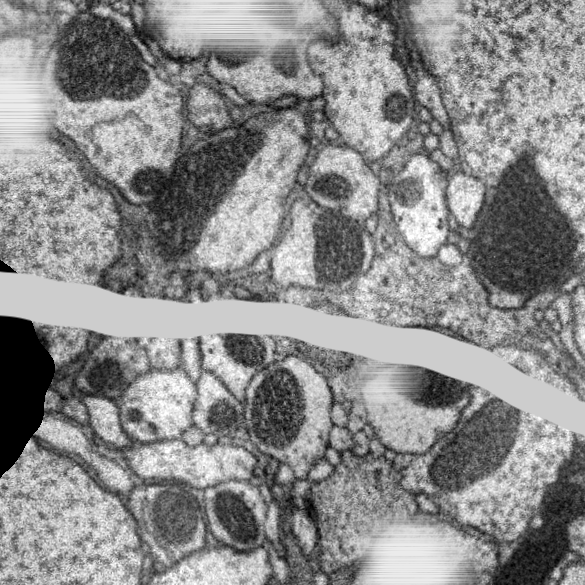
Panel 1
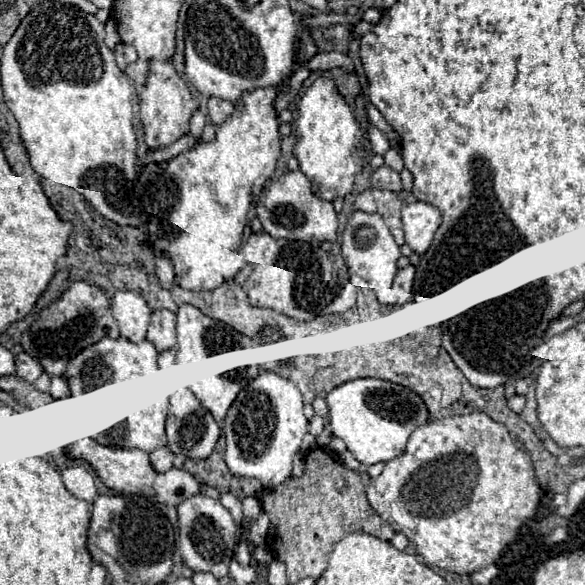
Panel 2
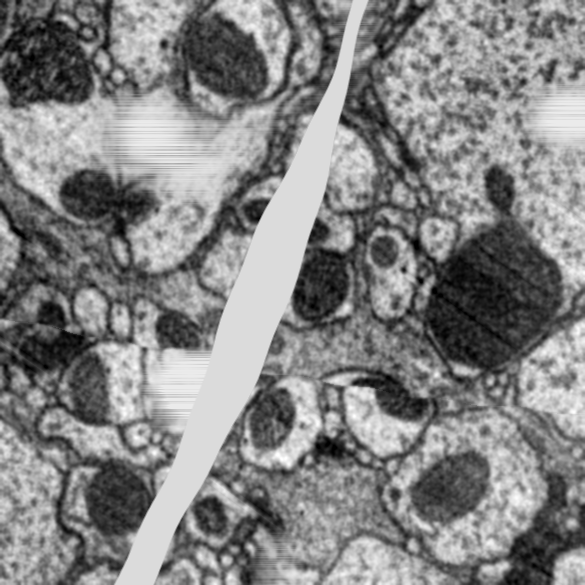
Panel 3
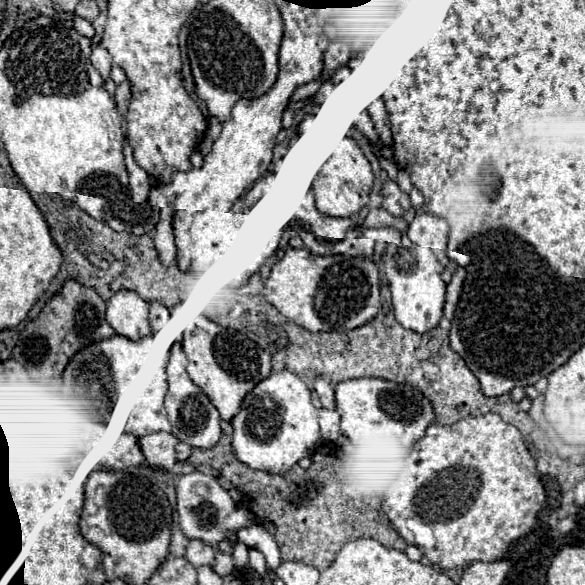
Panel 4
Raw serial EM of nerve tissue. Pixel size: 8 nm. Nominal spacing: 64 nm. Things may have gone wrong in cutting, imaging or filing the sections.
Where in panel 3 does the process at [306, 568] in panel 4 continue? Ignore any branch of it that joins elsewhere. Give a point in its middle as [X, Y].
[304, 580]

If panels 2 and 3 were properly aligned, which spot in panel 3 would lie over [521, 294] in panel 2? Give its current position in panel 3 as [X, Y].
[527, 287]

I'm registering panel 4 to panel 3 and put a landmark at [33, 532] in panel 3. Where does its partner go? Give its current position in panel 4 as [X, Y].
[55, 541]

